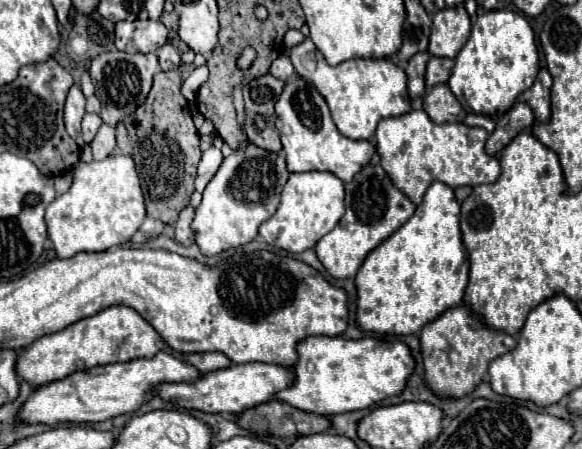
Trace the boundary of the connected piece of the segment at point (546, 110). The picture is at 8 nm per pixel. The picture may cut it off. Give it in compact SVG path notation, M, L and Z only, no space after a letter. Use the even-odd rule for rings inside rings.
M542 67L534 85L518 97L520 103L528 103L532 107L536 121L550 119L550 87L552 87L552 75Z

